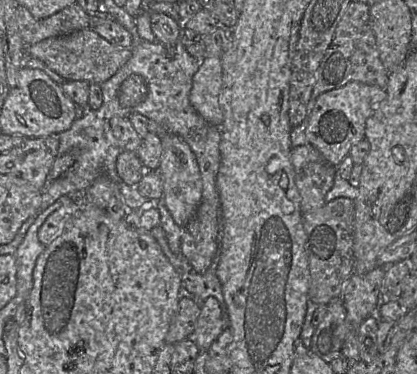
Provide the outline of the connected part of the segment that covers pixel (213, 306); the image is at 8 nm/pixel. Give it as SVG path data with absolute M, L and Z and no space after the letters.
M208 297L201 304L201 313L192 339L200 351L209 351L212 343L218 339L224 330L225 324L220 304L216 298Z

